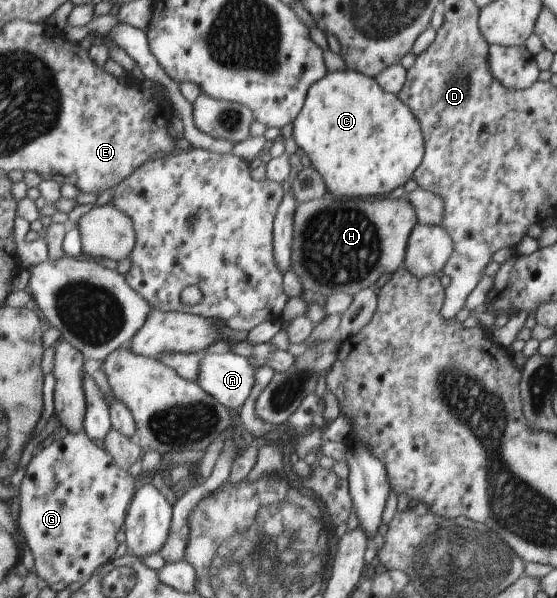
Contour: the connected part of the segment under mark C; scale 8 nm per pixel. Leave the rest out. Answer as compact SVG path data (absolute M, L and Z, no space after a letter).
M349 68L337 72L328 72L321 80L314 82L307 90L305 102L297 115L297 118L292 122L293 140L297 143L300 150L300 154L305 154L310 162L311 167L317 169L317 172L323 178L326 190L329 191L332 196L336 198L347 198L347 196L353 196L353 199L359 198L359 196L381 196L381 194L390 194L395 188L399 186L405 186L407 182L413 176L413 172L419 168L421 161L424 157L424 138L420 126L420 122L417 122L417 118L412 113L412 110L404 103L395 93L385 92L377 81L370 76L355 72Z

